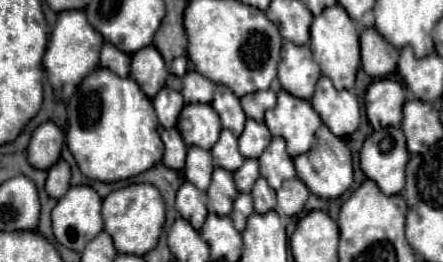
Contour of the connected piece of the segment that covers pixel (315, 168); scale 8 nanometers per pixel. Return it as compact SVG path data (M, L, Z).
M325 125L317 131L317 143L311 151L295 157L297 177L309 187L309 191L321 199L339 199L353 183L351 151L343 139L337 139Z

